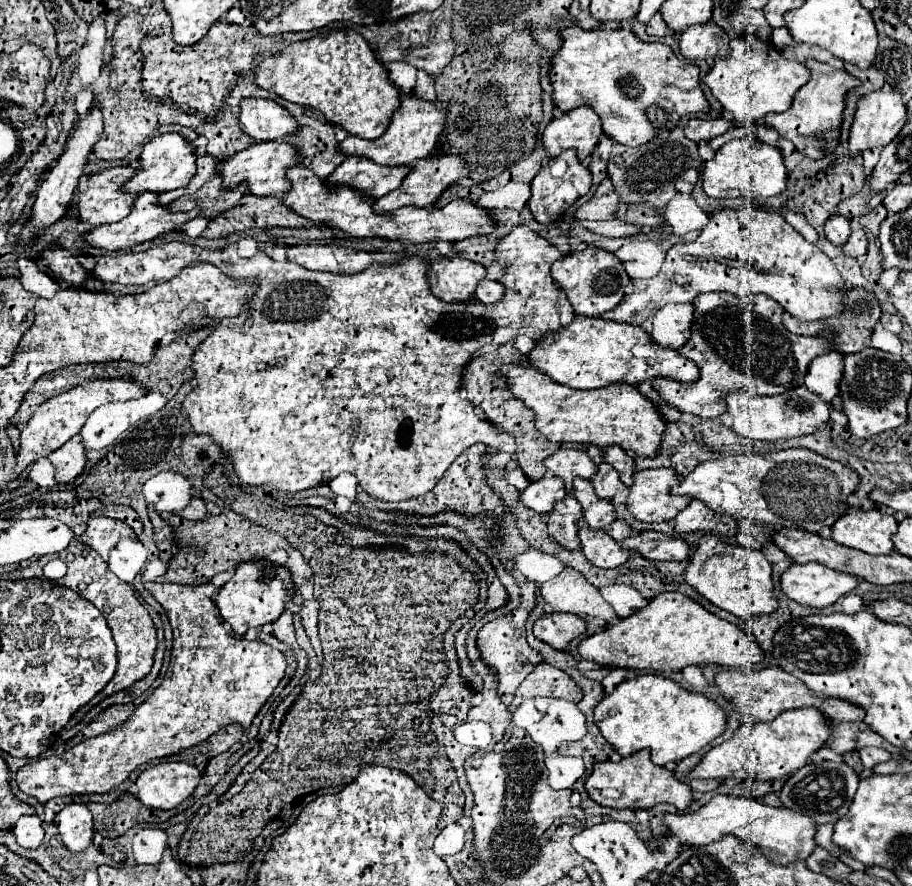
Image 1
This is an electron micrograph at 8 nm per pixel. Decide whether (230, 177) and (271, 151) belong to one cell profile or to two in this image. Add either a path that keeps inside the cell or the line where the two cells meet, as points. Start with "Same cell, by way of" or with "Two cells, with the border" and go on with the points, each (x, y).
Same cell, by way of (229, 173), (244, 165)

